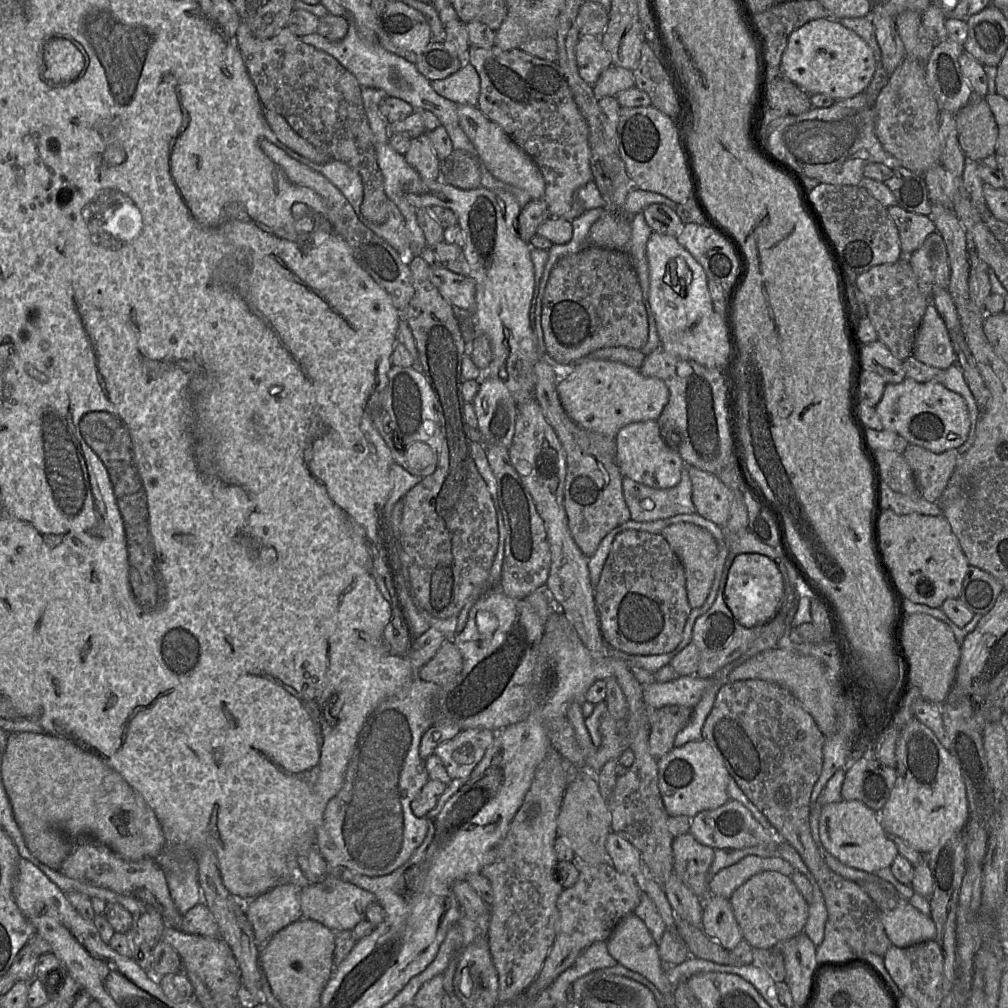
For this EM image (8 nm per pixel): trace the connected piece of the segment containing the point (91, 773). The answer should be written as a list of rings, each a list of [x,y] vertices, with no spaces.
[[[9,733],[2,755],[1,777],[28,850],[52,869],[59,870],[75,844],[85,838],[108,846],[130,861],[156,860],[164,851],[165,838],[159,822],[142,797],[98,756],[69,741],[48,734]]]

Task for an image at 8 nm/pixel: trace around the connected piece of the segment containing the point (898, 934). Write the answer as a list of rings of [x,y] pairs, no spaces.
[[[901,898],[896,908],[881,912],[884,930],[892,945],[909,947],[936,937],[936,925],[932,918],[921,913]]]

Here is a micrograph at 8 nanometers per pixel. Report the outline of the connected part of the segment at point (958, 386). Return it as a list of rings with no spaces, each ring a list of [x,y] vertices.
[[[957,364],[945,370],[945,377],[942,384],[947,389],[961,395],[967,404],[971,420],[971,428],[967,440],[957,448],[958,454],[963,455],[972,446],[975,440],[976,424],[979,418],[980,410],[969,386],[964,379],[962,370]]]

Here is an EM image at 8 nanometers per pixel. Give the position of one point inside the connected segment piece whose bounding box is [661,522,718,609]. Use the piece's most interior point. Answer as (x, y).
(696, 548)

